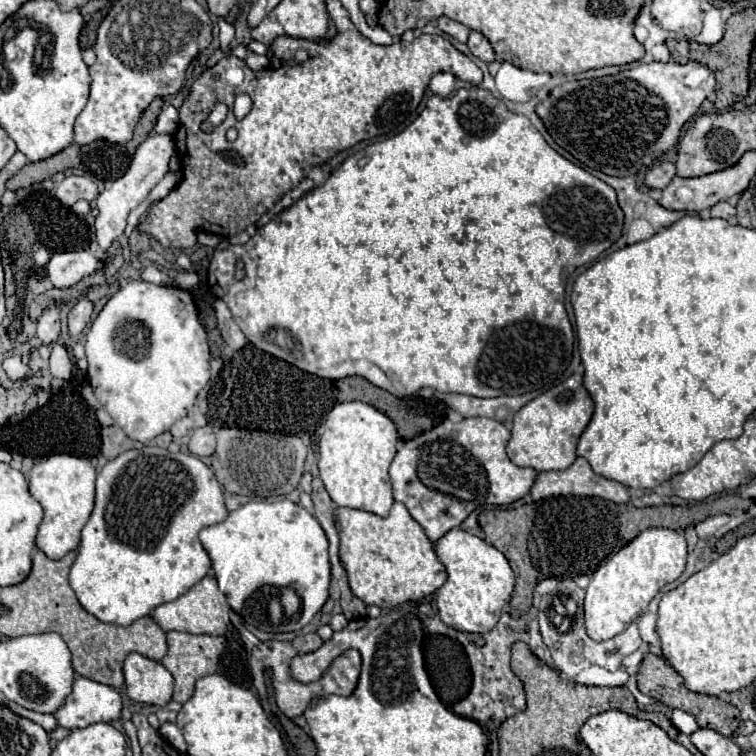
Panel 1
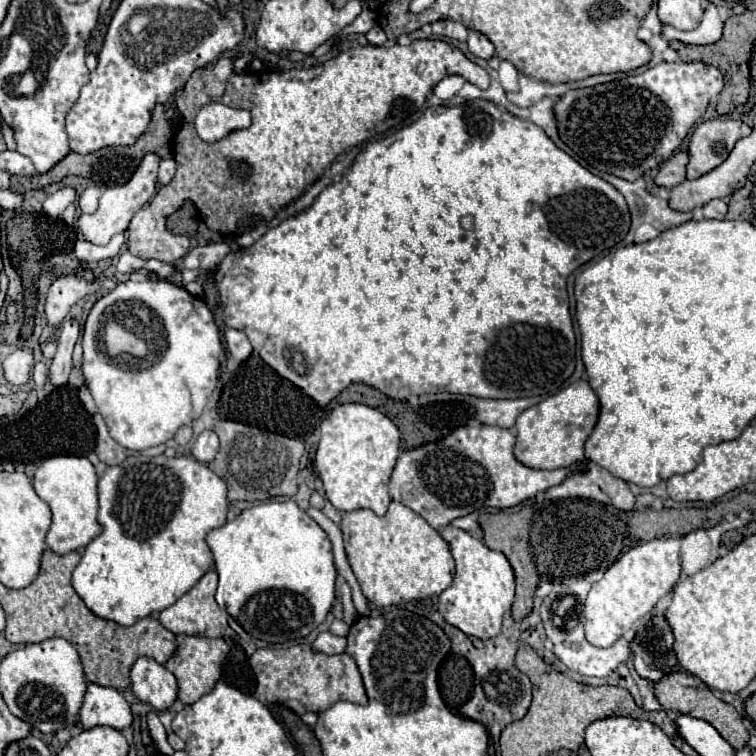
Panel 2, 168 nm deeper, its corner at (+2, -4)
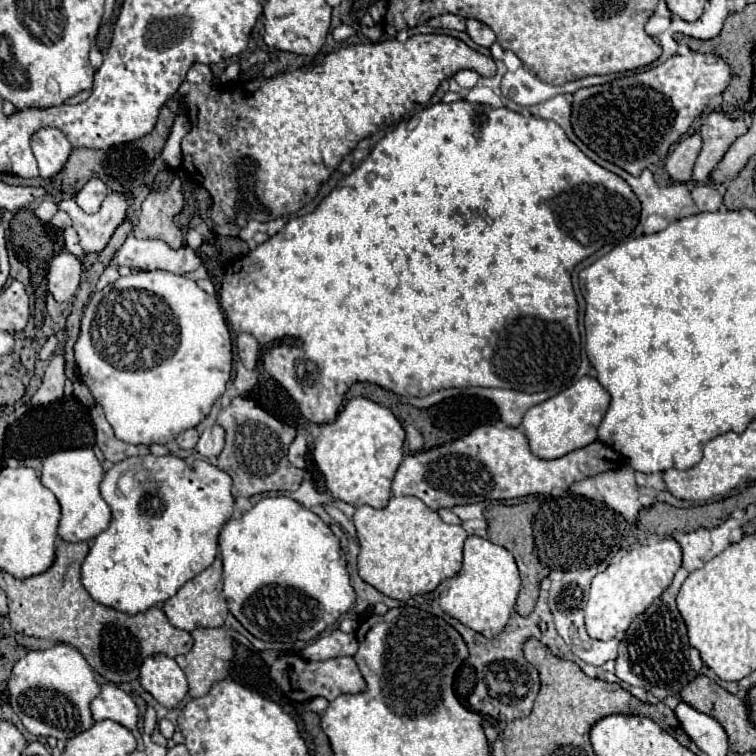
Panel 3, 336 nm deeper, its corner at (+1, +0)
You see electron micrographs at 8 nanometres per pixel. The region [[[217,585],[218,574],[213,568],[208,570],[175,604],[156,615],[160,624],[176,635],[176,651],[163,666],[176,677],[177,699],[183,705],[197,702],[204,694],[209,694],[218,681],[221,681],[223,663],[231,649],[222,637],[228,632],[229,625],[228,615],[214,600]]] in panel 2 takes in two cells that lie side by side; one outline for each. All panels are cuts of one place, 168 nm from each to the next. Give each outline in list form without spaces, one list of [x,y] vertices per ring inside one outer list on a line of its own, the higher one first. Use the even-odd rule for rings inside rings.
[[[215,569],[208,570],[184,596],[157,613],[157,620],[174,635],[187,634],[206,636],[206,638],[221,638],[229,630],[226,613],[220,608],[215,599],[218,585],[218,574]]]
[[[178,634],[176,642],[176,651],[163,666],[176,677],[178,683],[177,699],[183,705],[190,705],[197,702],[204,694],[209,694],[213,690],[213,686],[221,681],[223,663],[231,647],[226,644],[223,637],[212,639],[206,638],[206,636]]]

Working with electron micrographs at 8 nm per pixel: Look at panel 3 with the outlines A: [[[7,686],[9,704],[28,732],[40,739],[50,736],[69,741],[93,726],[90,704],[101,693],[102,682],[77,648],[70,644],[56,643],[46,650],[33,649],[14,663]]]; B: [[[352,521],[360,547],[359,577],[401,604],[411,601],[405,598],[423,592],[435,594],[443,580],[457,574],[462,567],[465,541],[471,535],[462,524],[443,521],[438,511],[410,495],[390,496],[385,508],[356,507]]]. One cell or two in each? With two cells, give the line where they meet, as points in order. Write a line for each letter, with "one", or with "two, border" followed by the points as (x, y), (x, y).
A: one
B: one

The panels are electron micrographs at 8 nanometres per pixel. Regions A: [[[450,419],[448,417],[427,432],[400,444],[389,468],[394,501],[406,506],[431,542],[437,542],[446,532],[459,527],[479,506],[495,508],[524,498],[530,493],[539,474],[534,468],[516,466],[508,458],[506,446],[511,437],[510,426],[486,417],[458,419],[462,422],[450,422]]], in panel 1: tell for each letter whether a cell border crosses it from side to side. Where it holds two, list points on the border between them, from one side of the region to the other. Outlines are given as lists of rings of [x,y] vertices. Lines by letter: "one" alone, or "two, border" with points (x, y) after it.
A: one

